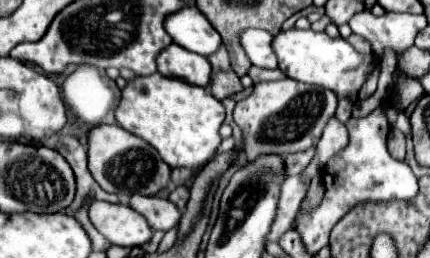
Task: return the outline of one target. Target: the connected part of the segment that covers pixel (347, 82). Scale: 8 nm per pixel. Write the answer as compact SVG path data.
M298 28L282 30L278 36L274 36L272 48L278 58L278 68L288 78L294 78L306 84L318 84L338 94L340 102L338 102L336 116L340 122L346 122L352 112L352 102L348 102L346 96L356 100L358 90L364 84L366 76L378 64L374 54L368 54L368 56L358 54L344 38L330 38L326 32L314 32L314 30L298 30Z

